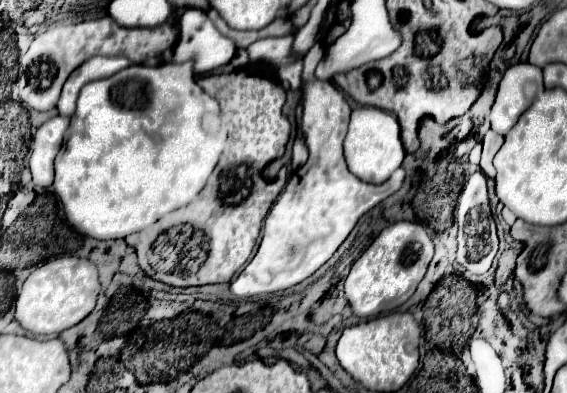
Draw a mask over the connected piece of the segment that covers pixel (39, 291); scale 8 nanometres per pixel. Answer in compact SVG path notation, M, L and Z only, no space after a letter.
M60 256L40 264L24 282L16 298L16 320L20 326L34 334L60 334L62 330L84 320L96 306L100 292L98 270L90 260L76 256Z

